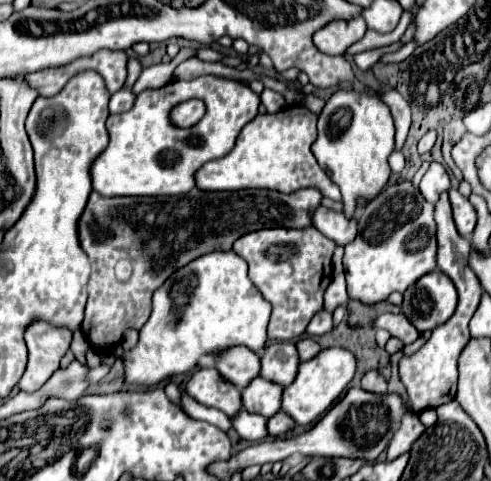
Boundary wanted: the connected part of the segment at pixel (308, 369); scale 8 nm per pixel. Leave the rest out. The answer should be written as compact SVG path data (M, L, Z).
M339 347L323 349L319 357L303 361L299 365L299 377L283 391L283 411L291 415L297 425L303 427L315 425L327 413L327 409L331 409L343 397L343 393L347 391L349 383L355 377L355 371L357 371L357 361L351 351Z

